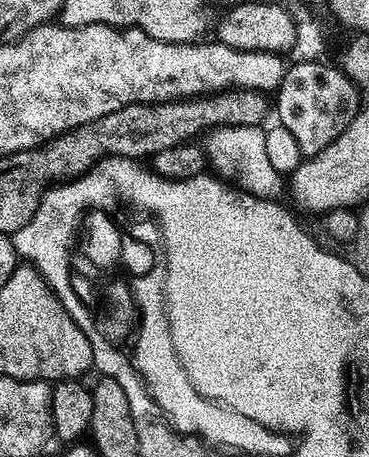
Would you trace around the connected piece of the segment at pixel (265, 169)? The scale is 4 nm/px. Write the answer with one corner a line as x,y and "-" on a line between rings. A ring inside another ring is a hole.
262,124
209,129
210,141
205,141
204,144
208,153
208,164
221,179
227,184
233,184
247,197
255,196
259,202
281,201
282,191
287,191
288,184
284,176
282,180
273,158
270,157
270,144
266,141
264,129

